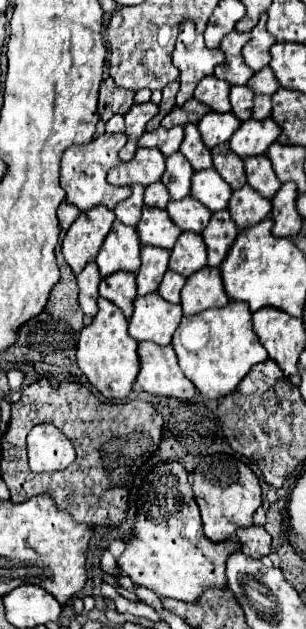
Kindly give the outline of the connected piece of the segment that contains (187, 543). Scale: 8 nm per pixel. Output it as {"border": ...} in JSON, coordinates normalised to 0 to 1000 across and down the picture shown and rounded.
{"border":[[[542,733],[510,739],[477,758],[477,797],[451,800],[444,806],[444,831],[431,838],[425,854],[412,857],[412,876],[379,889],[386,901],[399,911],[425,914],[425,921],[444,930],[471,930],[497,936],[523,949],[556,949],[582,955],[641,955],[673,933],[732,933],[739,930],[739,914],[732,914],[732,895],[739,886],[765,876],[784,873],[778,857],[745,857],[745,860],[680,860],[660,844],[660,825],[654,812],[627,784],[627,768],[621,755],[601,746],[601,736],[588,733]]]}

